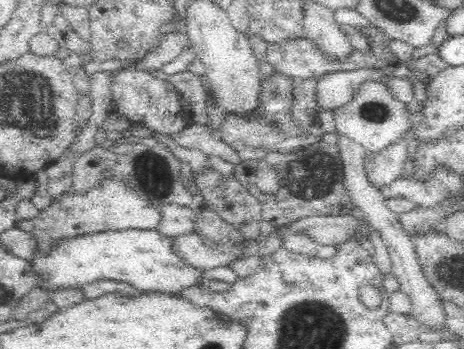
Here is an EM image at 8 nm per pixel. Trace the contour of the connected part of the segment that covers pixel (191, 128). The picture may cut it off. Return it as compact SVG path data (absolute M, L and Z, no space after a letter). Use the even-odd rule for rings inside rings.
M204 123L191 124L171 137L186 148L204 151L206 154L216 156L216 158L220 158L224 162L234 164L234 166L244 161L232 146L224 142L216 134L213 134L211 128Z

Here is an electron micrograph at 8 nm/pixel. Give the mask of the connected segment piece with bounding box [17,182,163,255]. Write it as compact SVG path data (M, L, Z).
M104 182L102 188L92 190L88 196L75 198L70 194L54 196L51 205L39 211L33 219L18 222L22 230L34 234L39 244L39 250L45 255L63 245L64 241L75 240L85 234L96 234L102 231L119 231L128 229L154 230L162 221L160 209L154 208L132 190L132 187L122 182Z

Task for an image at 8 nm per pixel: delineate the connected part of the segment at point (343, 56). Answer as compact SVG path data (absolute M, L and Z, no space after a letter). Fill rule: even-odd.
M310 1L305 8L305 15L303 20L304 36L311 43L311 46L316 48L321 57L326 58L329 62L348 62L354 56L354 47L350 39L348 39L342 25L336 21L334 12Z

